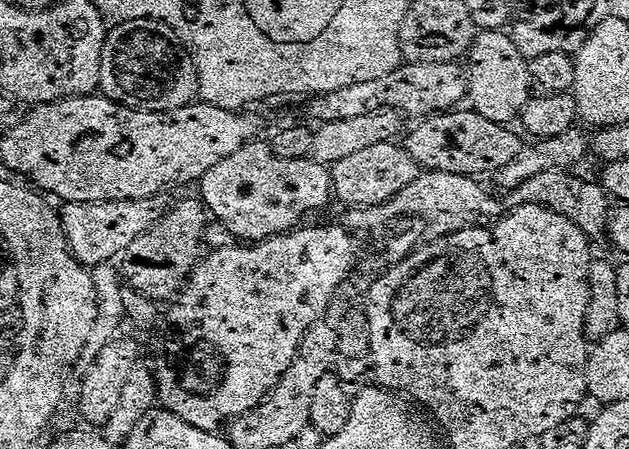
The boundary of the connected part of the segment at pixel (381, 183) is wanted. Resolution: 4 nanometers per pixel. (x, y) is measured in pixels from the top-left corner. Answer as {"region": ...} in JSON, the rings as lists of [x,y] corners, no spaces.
{"region":[[[396,141],[370,145],[370,149],[350,153],[350,157],[331,164],[330,170],[335,198],[340,198],[346,206],[356,207],[355,209],[383,208],[386,201],[406,189],[406,185],[410,185],[410,181],[422,173],[420,164],[414,161],[414,157],[410,157],[407,146]]]}

